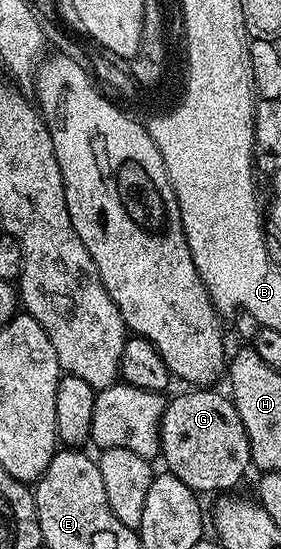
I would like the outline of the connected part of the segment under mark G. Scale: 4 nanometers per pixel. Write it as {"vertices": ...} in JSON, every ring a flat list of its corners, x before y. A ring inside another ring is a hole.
{"vertices":[[216,388,185,390,188,391,164,407,160,421,160,458,168,465,167,473,178,476,182,484,201,495,215,490,228,492,243,480,244,473,252,466,246,428,227,393,219,394]]}

